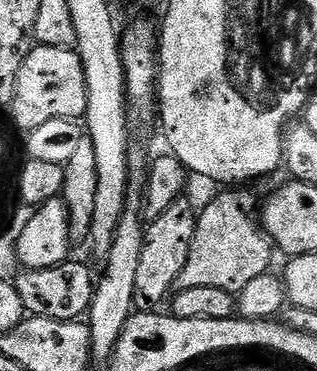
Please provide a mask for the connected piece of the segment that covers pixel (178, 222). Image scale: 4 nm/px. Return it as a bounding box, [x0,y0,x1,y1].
[134,201,198,309]

